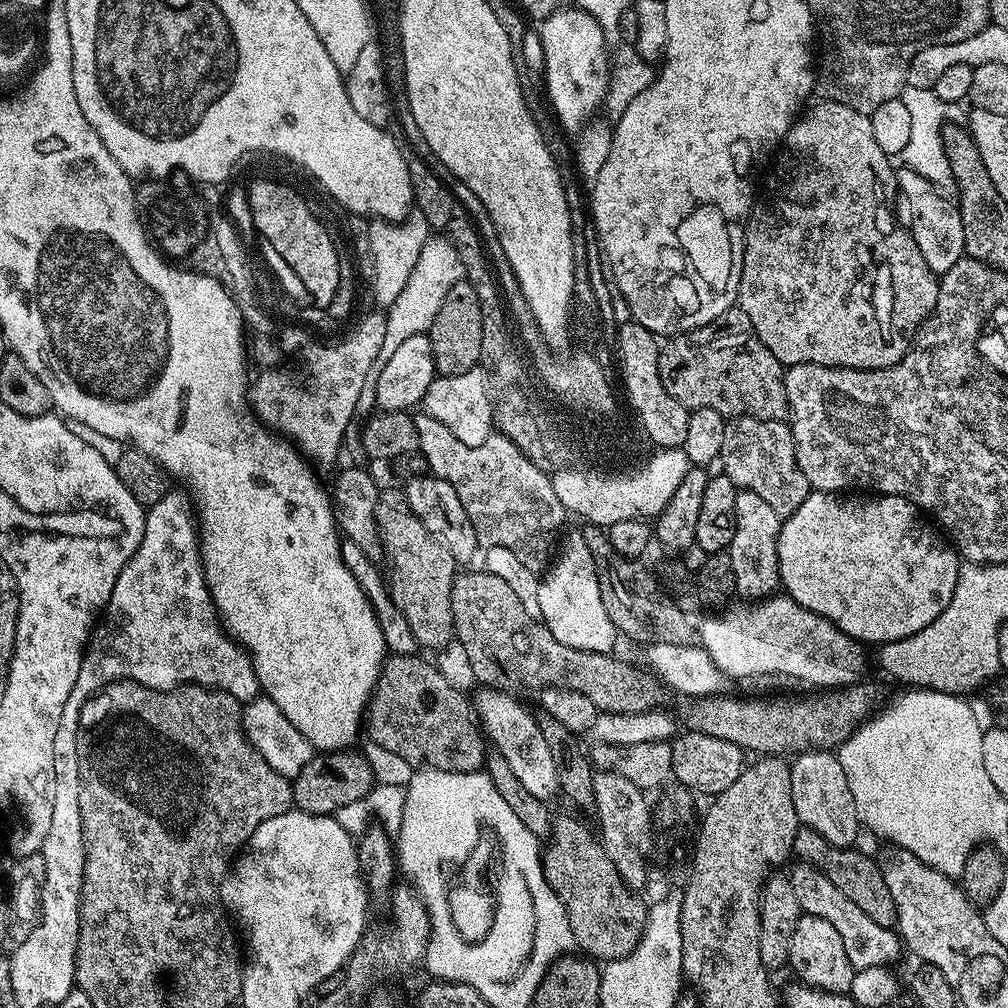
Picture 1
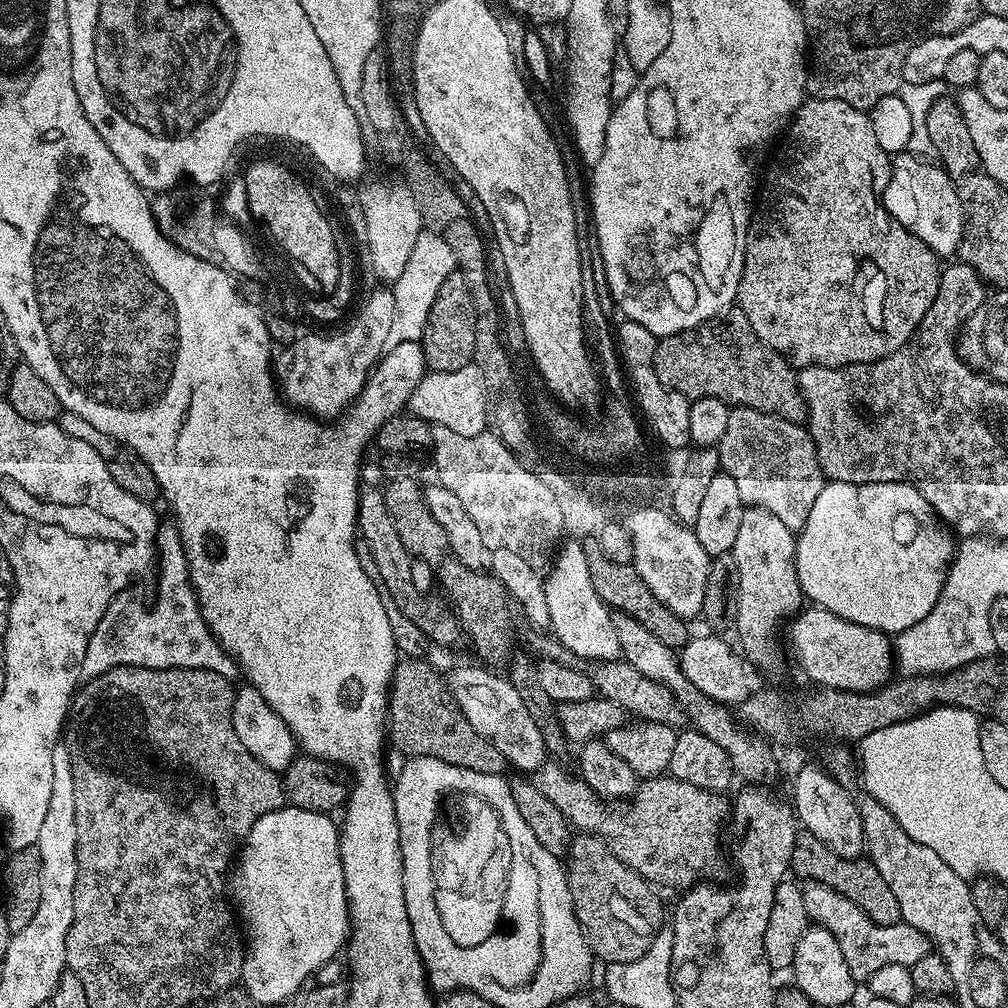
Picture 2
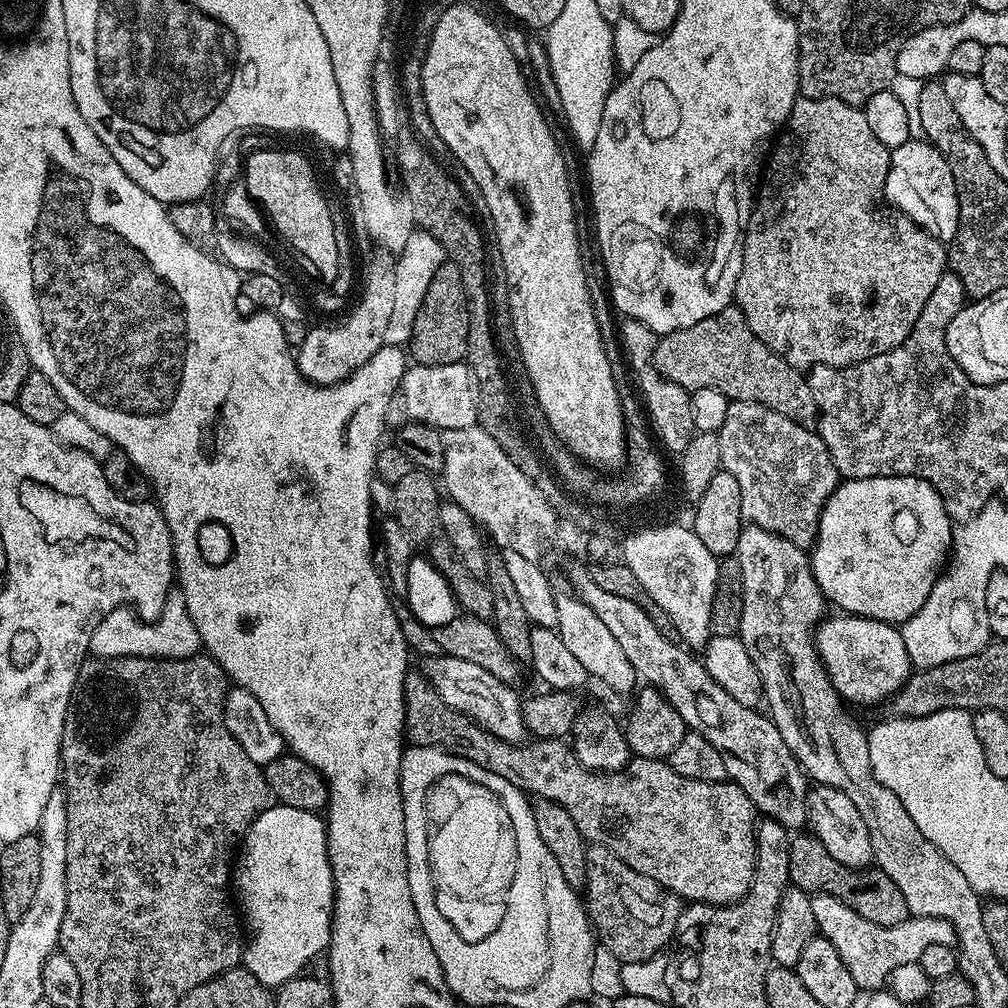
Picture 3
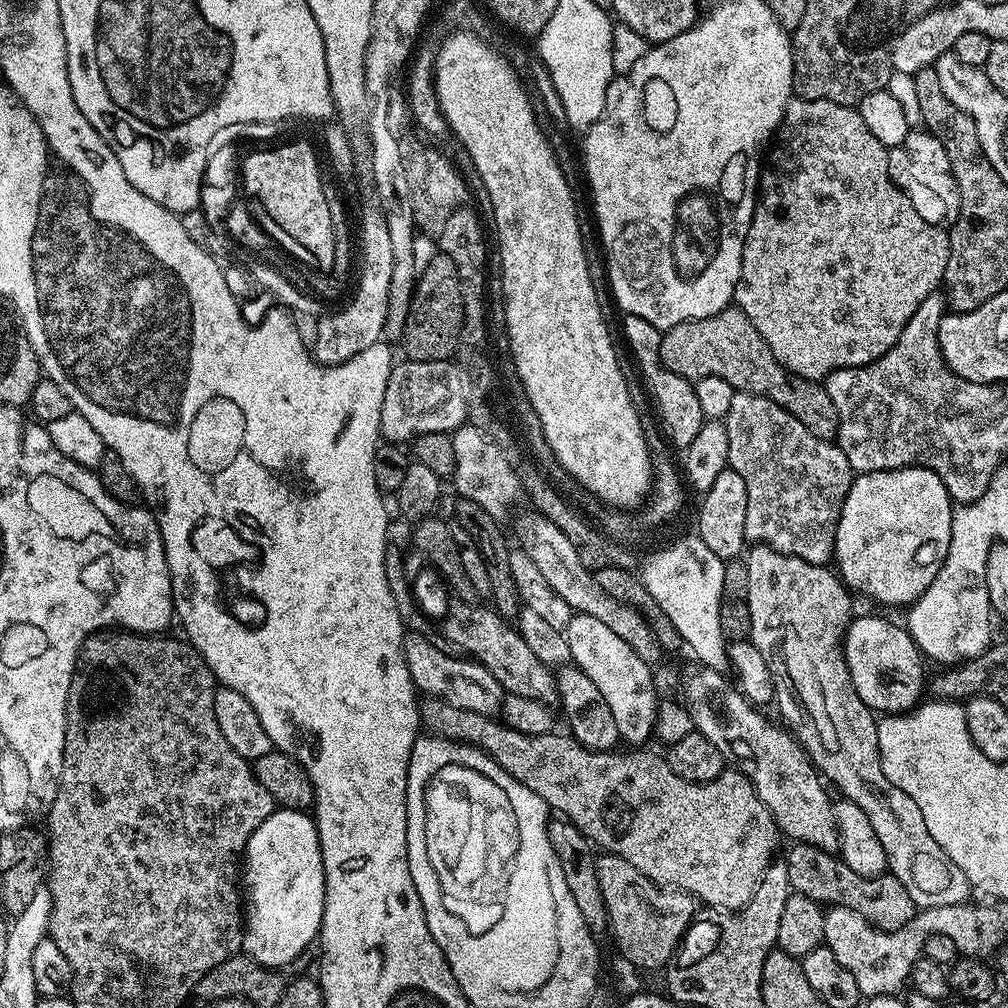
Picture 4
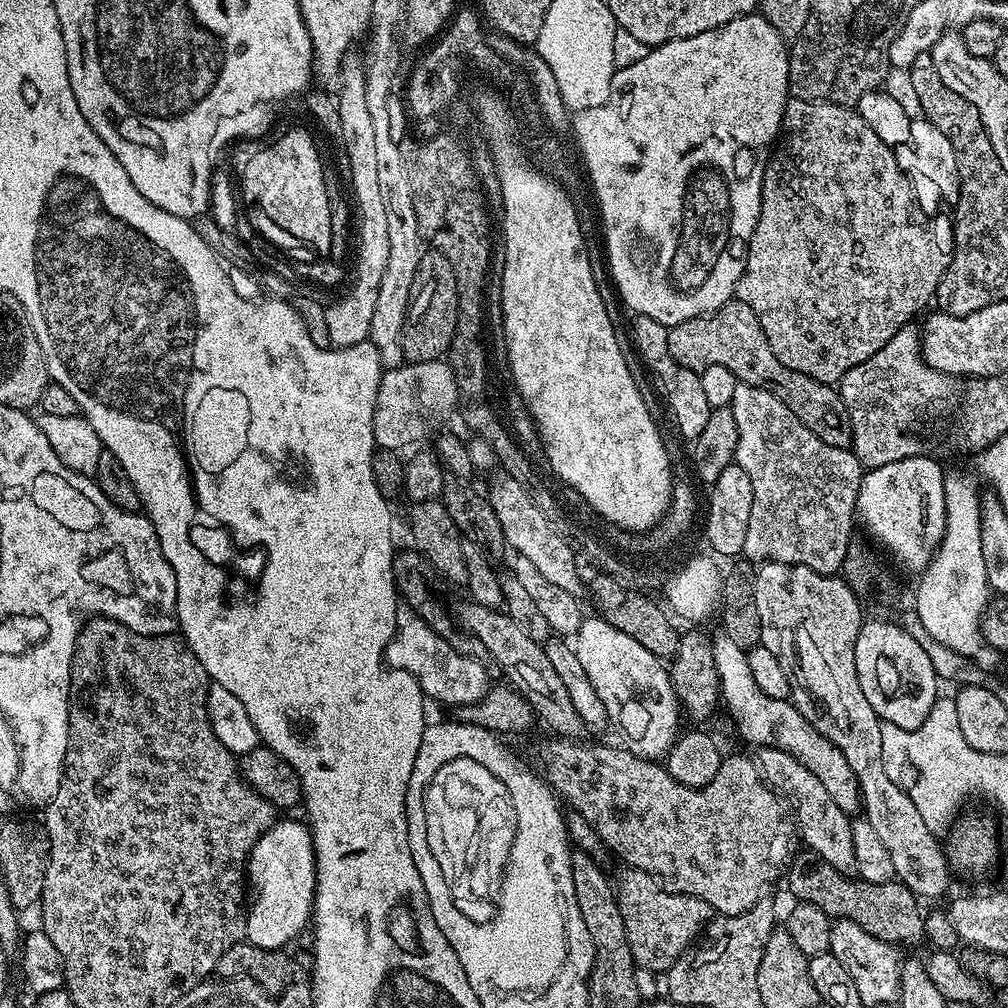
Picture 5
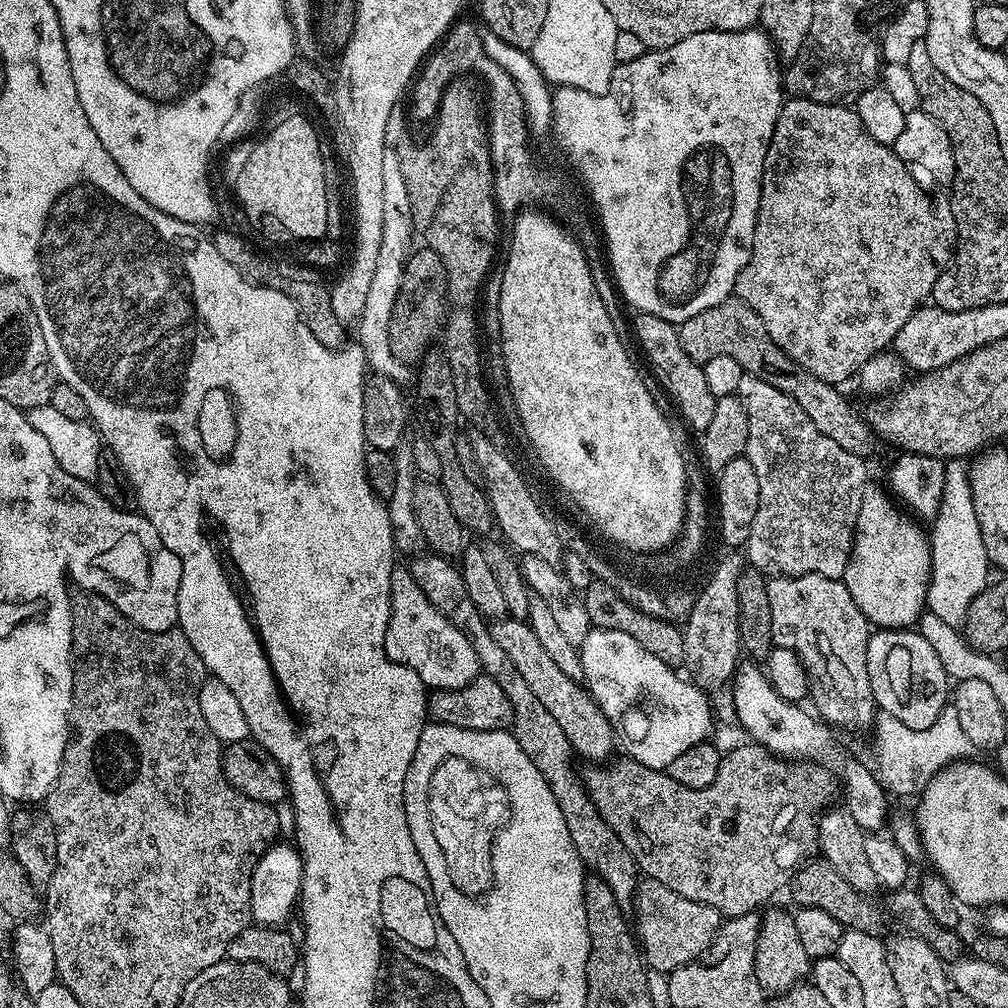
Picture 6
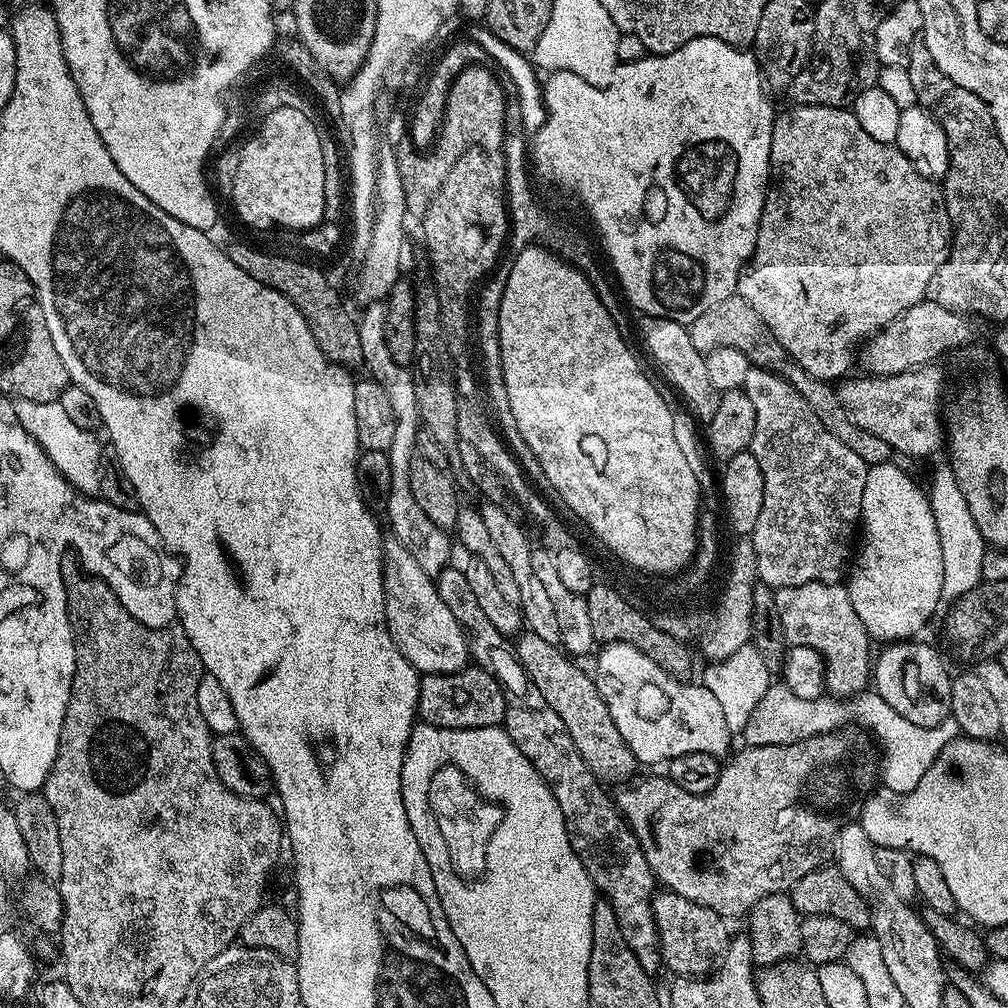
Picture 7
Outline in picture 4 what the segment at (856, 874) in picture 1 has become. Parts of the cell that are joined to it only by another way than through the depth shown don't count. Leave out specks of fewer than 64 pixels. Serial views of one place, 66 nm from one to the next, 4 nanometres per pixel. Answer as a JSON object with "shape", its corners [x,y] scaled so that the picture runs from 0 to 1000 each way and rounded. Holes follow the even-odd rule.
{"shape":[[[807,837],[785,838],[782,849],[777,850],[780,867],[784,871],[786,885],[804,891],[814,899],[839,899],[839,903],[847,903],[855,907],[859,915],[863,915],[871,923],[886,925],[895,919],[906,916],[910,912],[909,896],[899,887],[899,879],[891,875],[884,867],[855,871],[855,867],[847,867],[843,859],[839,859],[832,848],[821,845]]]}

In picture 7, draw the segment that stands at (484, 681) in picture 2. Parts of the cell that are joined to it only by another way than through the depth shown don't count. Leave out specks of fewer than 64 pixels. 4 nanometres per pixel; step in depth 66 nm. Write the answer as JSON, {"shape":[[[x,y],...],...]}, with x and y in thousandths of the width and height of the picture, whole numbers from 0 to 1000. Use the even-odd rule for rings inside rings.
{"shape":[[[392,536],[381,541],[381,596],[383,617],[391,641],[418,669],[446,669],[465,662],[466,650],[461,626],[454,613],[438,597],[433,576],[415,562],[415,554]]]}

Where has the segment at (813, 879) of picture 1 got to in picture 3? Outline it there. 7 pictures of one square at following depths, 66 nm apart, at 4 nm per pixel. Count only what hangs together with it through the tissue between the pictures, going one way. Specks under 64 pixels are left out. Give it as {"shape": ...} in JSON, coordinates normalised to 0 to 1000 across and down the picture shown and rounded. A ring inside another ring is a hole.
{"shape":[[[806,889],[808,899],[808,915],[810,924],[817,929],[831,942],[835,954],[839,954],[839,962],[847,969],[850,981],[873,982],[880,977],[883,966],[891,962],[891,958],[899,958],[899,954],[910,954],[919,938],[949,936],[948,923],[942,915],[923,911],[922,909],[902,908],[900,913],[891,915],[891,919],[871,919],[855,911],[839,899],[839,895],[831,895],[826,889]]]}

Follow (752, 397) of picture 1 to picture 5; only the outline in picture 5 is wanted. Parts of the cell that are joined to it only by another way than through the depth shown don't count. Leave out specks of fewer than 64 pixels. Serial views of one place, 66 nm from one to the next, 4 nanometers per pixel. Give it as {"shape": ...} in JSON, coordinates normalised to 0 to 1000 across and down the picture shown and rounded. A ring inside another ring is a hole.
{"shape":[[[724,297],[712,308],[666,322],[663,326],[663,342],[669,359],[693,370],[699,369],[704,363],[720,363],[720,367],[724,367],[724,371],[728,371],[733,380],[758,385],[764,391],[768,391],[768,395],[775,397],[805,429],[812,431],[812,435],[815,435],[815,438],[825,440],[828,444],[841,444],[844,441],[845,426],[839,420],[837,400],[832,388],[826,382],[812,379],[800,371],[792,371],[792,367],[784,367],[784,363],[776,363],[776,359],[768,355],[768,347],[764,347],[760,339],[760,331],[748,308],[744,308],[744,304],[740,304],[734,298]]]}

